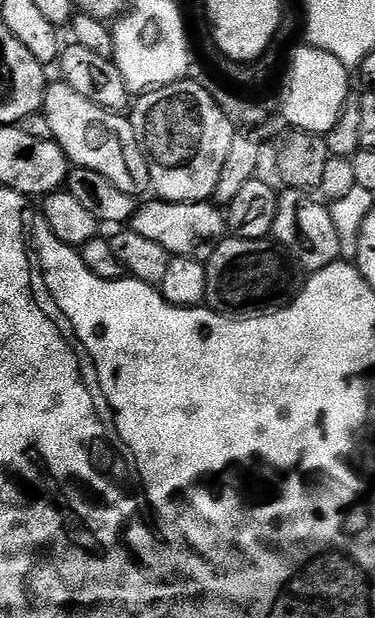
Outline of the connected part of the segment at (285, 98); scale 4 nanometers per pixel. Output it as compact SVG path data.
M301 44L301 49L292 53L292 58L287 58L288 74L284 77L284 86L280 89L280 113L284 116L284 125L293 129L301 129L307 133L326 135L334 123L338 123L340 113L344 110L344 104L350 100L348 93L349 66L343 65L334 55L330 55L325 49L315 49L313 45Z

